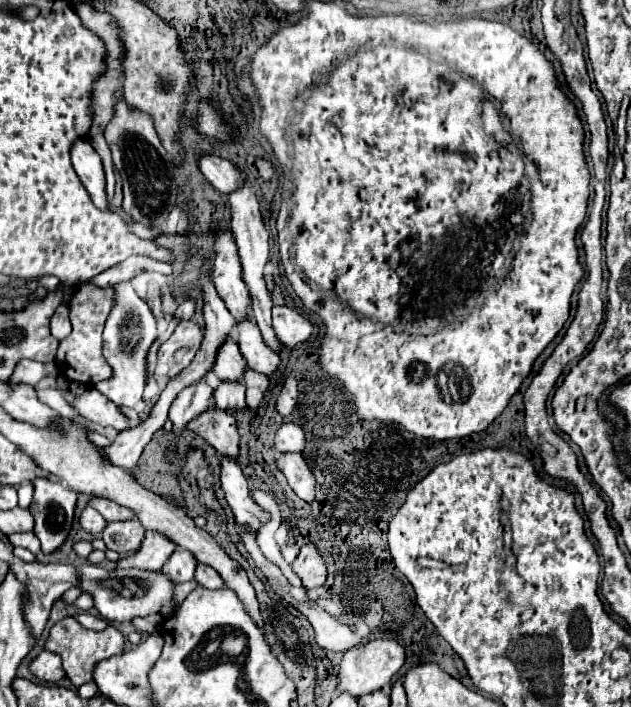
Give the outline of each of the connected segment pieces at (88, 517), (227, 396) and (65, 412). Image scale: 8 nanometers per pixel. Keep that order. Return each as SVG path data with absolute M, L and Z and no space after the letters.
M86 506L84 510L82 510L82 514L80 514L80 526L86 530L86 532L90 532L90 534L100 534L100 530L106 526L106 520L94 510L94 508L90 508L90 506Z
M220 382L214 390L216 406L222 410L244 410L244 384L242 382Z
M42 388L38 390L38 400L44 402L46 406L54 408L62 418L72 418L72 420L78 420L78 414L72 410L72 406L66 402L64 394L56 388Z

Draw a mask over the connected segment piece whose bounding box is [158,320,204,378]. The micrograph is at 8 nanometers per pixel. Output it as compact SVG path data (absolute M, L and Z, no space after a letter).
M188 320L180 322L172 332L172 336L166 342L162 342L162 346L158 348L158 362L164 364L168 378L176 376L192 362L192 358L200 348L202 338L204 338L202 328L192 320Z

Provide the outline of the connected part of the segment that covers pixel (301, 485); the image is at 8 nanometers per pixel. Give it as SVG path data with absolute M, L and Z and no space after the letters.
M288 452L288 454L282 454L278 460L276 460L276 466L278 470L286 476L290 488L306 502L312 502L314 500L314 474L310 470L310 466L306 464L304 456L302 454L296 454L296 452Z

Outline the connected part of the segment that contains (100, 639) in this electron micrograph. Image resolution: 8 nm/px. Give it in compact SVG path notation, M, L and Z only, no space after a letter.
M64 618L52 626L50 636L46 640L46 650L58 652L62 656L66 676L72 680L74 686L80 686L92 680L92 670L98 664L98 660L124 652L124 644L126 644L126 638L116 628L106 628L104 632L92 632L80 626L80 622L76 622L74 618Z

